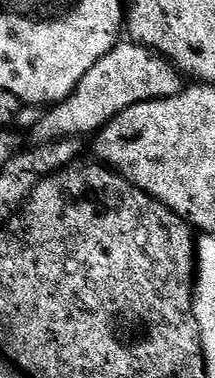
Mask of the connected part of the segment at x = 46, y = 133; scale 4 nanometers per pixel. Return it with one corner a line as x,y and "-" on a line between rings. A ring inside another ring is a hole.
126,39
114,45
112,51
108,51
108,55
104,55
104,59
96,63
96,67
88,70
88,75
84,75
84,79
76,83
72,95
49,106
43,118
28,133
28,137
34,145
47,145
56,139
69,137
82,139
85,138
85,133
97,134
99,129
103,129
116,115
120,115
120,111
136,103
168,99
183,87
183,74
170,61
153,49
135,45
133,41

